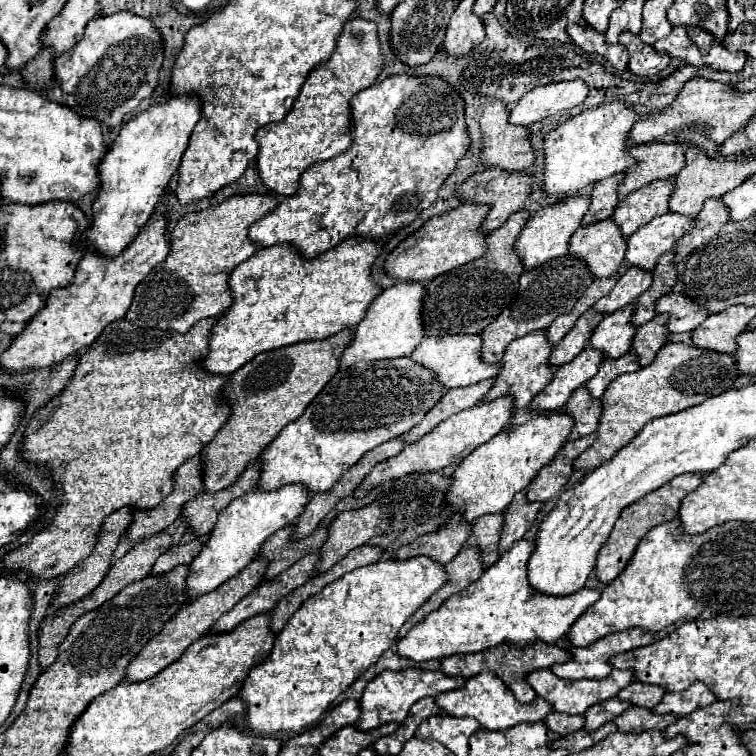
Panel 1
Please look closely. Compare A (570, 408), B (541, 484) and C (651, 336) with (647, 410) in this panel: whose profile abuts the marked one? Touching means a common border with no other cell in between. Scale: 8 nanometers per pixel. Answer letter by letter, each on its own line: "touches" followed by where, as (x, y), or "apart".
A: touches (600, 415)
B: touches (583, 451)
C: touches (654, 356)

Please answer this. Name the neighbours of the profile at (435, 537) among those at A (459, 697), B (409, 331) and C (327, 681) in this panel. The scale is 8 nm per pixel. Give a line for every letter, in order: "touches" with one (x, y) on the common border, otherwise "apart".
A: apart
B: apart
C: touches (417, 555)

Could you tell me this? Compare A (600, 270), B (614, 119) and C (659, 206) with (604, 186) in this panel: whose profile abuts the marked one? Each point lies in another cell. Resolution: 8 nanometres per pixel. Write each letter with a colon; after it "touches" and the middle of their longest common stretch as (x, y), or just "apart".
A: touches (595, 221)
B: touches (608, 177)
C: touches (614, 208)

